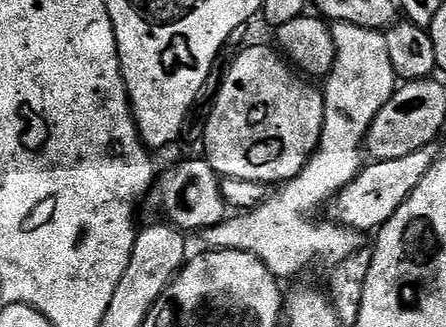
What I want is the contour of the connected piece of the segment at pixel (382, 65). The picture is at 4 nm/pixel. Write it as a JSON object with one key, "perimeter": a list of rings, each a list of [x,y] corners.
{"perimeter":[[[348,22],[334,23],[331,31],[335,41],[335,67],[326,75],[327,86],[322,87],[325,116],[319,147],[300,174],[282,183],[276,194],[274,191],[252,210],[232,213],[221,224],[201,234],[204,247],[249,252],[260,258],[281,280],[305,271],[315,259],[337,265],[364,247],[360,231],[334,220],[317,220],[315,213],[322,206],[324,209],[363,169],[369,128],[377,112],[381,112],[397,89],[387,40],[380,31],[366,30]]]}

